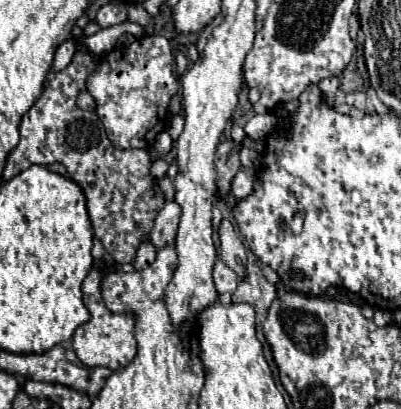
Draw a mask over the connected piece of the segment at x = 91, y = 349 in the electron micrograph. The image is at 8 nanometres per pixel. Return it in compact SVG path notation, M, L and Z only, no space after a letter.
M95 267L87 279L83 281L83 303L87 307L87 311L91 313L91 319L83 325L77 327L75 335L73 335L73 351L77 353L77 357L89 365L89 367L109 367L109 369L123 369L127 367L135 353L137 353L137 343L135 343L135 317L131 313L111 313L101 297L101 281L103 281L103 273L99 271L99 267Z

